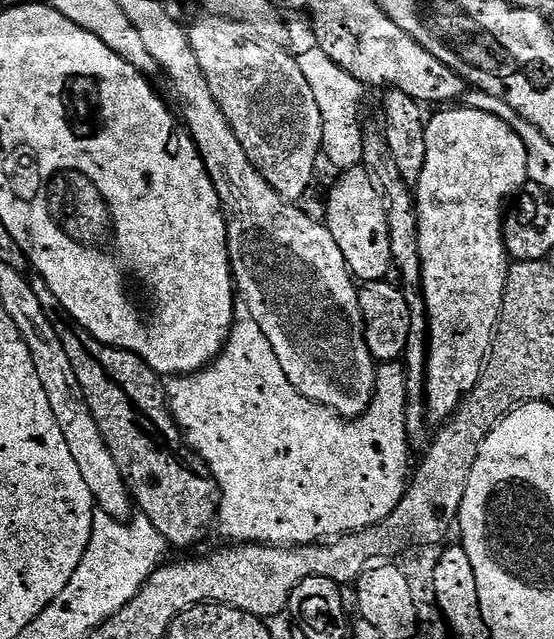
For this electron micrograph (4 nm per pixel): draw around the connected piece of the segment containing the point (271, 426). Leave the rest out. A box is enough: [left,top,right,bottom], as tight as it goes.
[167,301,410,547]

